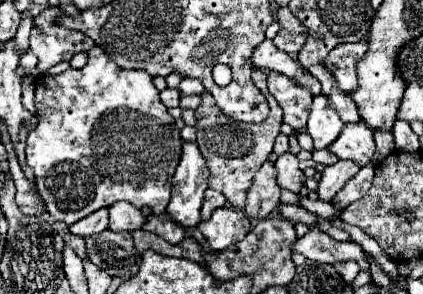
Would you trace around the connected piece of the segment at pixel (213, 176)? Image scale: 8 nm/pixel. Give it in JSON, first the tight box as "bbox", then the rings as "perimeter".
{"bbox":[195,70,283,210],"perimeter":[[[253,70],[251,78],[269,102],[269,116],[261,124],[247,124],[247,122],[229,120],[229,116],[225,116],[217,108],[213,96],[209,92],[201,94],[203,102],[195,110],[195,114],[197,114],[197,124],[195,124],[197,146],[203,154],[203,158],[207,160],[209,188],[221,192],[227,198],[229,206],[233,206],[237,210],[245,208],[245,198],[247,198],[247,190],[251,186],[251,180],[253,180],[255,172],[261,168],[261,164],[267,160],[267,156],[273,152],[273,144],[275,144],[275,138],[277,138],[281,122],[283,122],[283,110],[279,108],[279,104],[275,102],[275,98],[267,90],[267,74],[261,70]]]}

